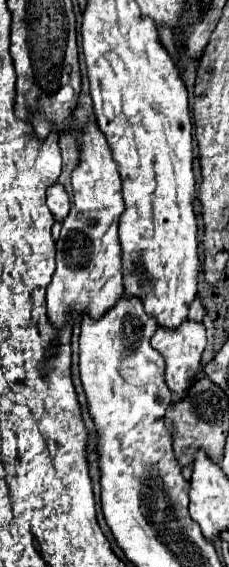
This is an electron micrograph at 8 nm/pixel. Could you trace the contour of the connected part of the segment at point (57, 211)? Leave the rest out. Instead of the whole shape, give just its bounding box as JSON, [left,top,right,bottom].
[47,184,69,222]

